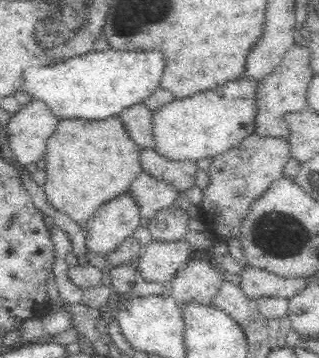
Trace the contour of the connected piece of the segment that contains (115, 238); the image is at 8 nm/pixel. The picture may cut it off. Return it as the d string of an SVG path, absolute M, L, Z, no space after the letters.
M129 190L104 201L97 214L89 219L88 235L85 240L87 250L96 253L109 253L125 238L132 237L140 226L141 208L139 198Z

